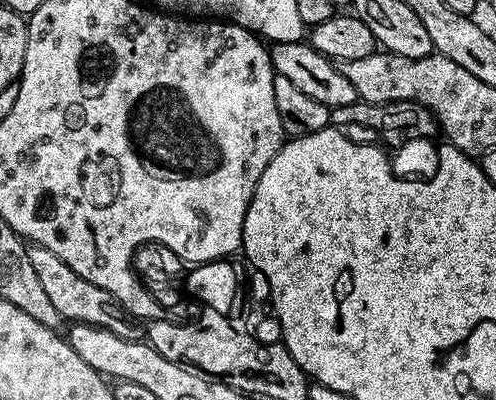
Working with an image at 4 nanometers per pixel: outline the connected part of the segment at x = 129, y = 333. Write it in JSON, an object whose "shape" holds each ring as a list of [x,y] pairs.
{"shape":[[[30,244],[26,247],[29,263],[32,264],[33,271],[41,281],[41,287],[44,288],[49,301],[56,308],[56,312],[62,320],[70,324],[83,322],[89,326],[100,328],[104,332],[112,332],[112,336],[120,336],[120,340],[125,342],[141,342],[144,338],[143,323],[138,323],[134,319],[135,315],[127,310],[122,303],[112,296],[112,292],[104,292],[104,288],[96,288],[92,280],[84,280],[56,252],[48,252],[48,248],[37,244]]]}

